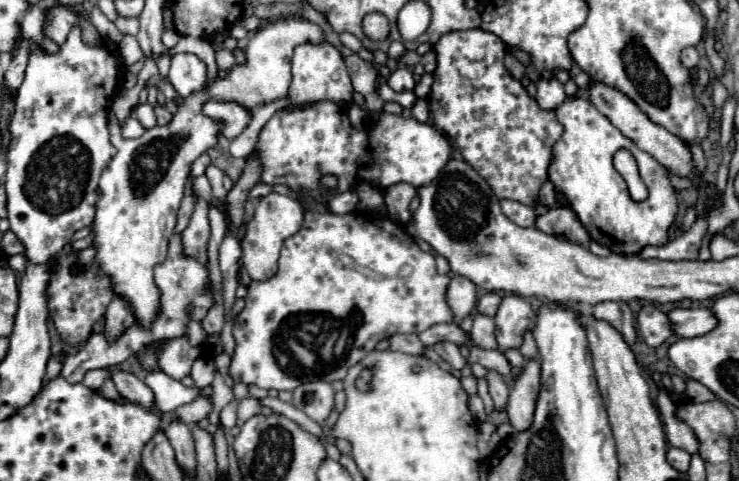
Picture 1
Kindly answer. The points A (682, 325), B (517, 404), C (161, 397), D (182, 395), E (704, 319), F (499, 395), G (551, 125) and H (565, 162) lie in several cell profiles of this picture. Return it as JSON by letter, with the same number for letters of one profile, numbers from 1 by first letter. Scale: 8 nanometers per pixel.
{"A":1,"B":2,"C":3,"D":3,"E":1,"F":4,"G":5,"H":6}

